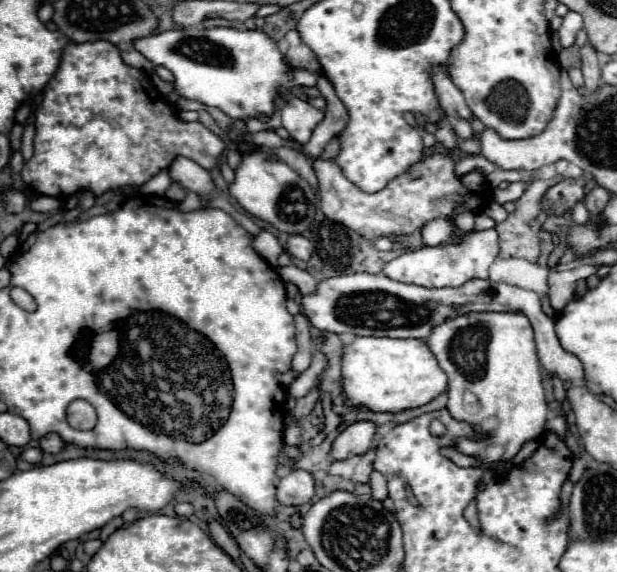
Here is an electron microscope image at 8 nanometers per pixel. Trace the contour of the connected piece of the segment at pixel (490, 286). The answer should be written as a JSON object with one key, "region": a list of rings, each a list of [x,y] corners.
{"region":[[[349,274],[321,280],[313,294],[301,300],[303,314],[317,330],[335,334],[355,334],[355,336],[389,336],[389,338],[427,338],[435,324],[445,318],[459,316],[465,312],[523,312],[533,330],[537,354],[543,370],[563,382],[585,384],[585,370],[581,360],[563,350],[553,328],[553,318],[549,318],[541,308],[539,294],[523,290],[509,284],[499,284],[491,280],[469,280],[459,288],[419,288],[413,284],[395,282],[383,274]]]}

